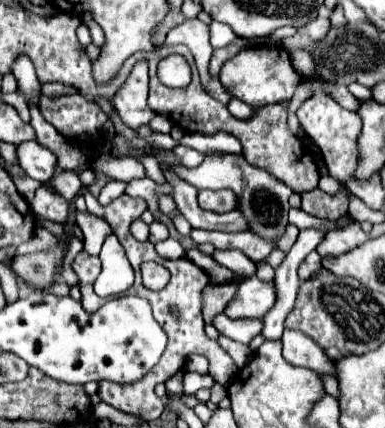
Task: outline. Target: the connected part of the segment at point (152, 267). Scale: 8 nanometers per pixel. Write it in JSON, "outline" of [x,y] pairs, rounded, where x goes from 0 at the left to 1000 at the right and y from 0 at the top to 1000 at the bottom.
{"outline":[[[397,610],[371,614],[366,638],[371,638],[371,661],[387,675],[413,675],[439,657],[439,633],[429,624],[418,624],[413,614],[397,614]]]}

